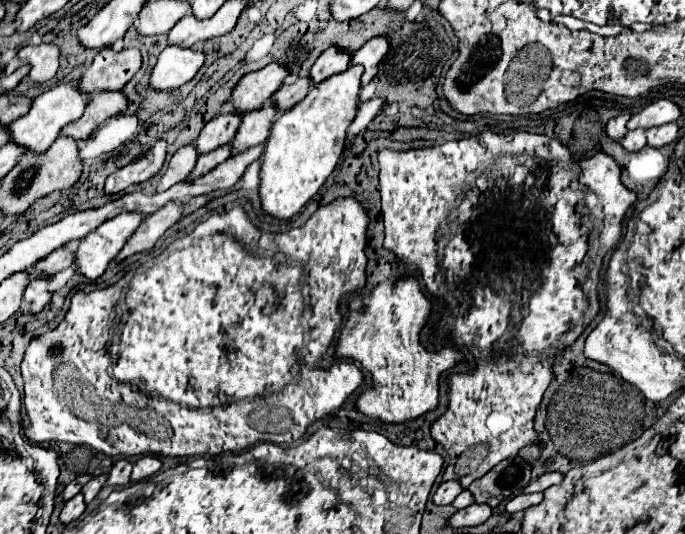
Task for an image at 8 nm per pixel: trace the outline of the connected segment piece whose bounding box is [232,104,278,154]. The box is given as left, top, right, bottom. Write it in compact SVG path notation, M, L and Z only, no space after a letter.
M264 104L258 110L246 112L242 126L238 128L238 134L234 136L232 154L238 154L238 152L244 152L252 146L264 144L270 136L270 126L272 126L276 114L278 114L278 108L274 104Z

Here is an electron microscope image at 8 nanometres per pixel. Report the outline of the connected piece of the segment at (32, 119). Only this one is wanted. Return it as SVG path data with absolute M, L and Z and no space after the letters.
M60 84L56 88L50 88L50 90L42 92L32 102L34 104L30 106L30 110L24 116L20 116L18 120L14 120L6 126L6 132L10 134L10 142L22 146L24 152L42 154L42 152L46 152L46 148L50 148L50 144L58 138L60 130L66 124L70 124L70 122L74 122L82 116L84 106L88 102L88 94L80 92L74 84Z

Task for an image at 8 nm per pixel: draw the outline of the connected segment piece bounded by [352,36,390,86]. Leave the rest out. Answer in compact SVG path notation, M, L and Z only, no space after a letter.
M378 36L368 40L360 50L352 54L352 64L362 64L366 68L362 76L364 86L378 74L378 66L388 52L390 52L390 36Z

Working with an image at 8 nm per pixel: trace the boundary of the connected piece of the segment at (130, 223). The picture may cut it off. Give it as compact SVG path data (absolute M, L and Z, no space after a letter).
M122 212L82 238L82 244L76 250L78 272L90 280L102 276L108 264L124 248L126 240L130 240L138 230L142 220L146 220L146 214L142 212Z

